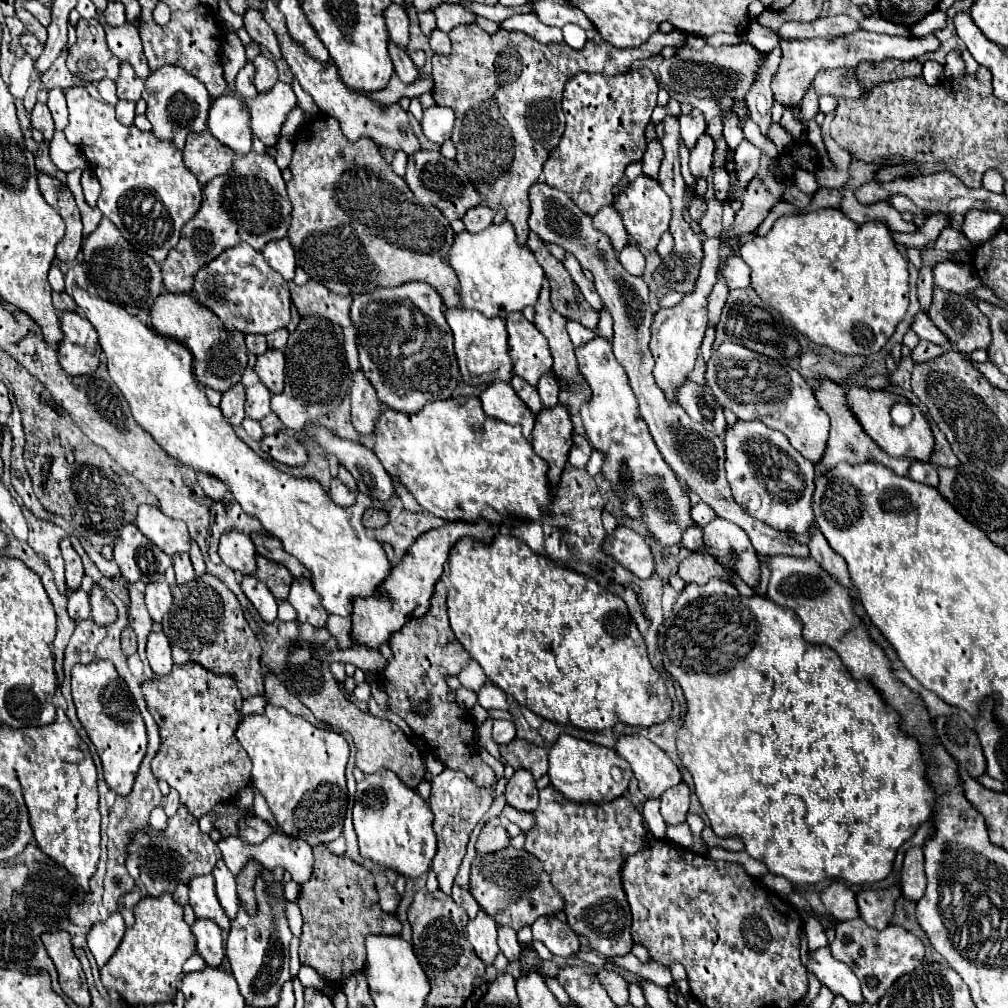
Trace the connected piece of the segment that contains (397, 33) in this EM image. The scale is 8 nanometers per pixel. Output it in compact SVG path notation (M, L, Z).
M390 4L384 10L384 20L388 34L392 36L392 42L404 48L408 44L408 16L404 8L400 4Z

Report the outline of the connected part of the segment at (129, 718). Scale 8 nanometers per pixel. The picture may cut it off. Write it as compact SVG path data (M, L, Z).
M94 660L90 664L76 664L72 670L72 698L78 720L96 746L104 766L104 780L110 790L128 796L134 784L138 766L146 754L146 728L142 722L126 682L118 676L108 660Z

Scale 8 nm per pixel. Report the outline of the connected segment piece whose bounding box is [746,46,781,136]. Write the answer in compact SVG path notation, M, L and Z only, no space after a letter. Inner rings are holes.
M776 46L774 50L768 52L768 58L764 60L764 66L760 68L760 74L756 76L756 82L754 82L754 86L750 88L750 92L746 96L750 118L760 128L760 132L764 136L768 136L768 128L772 124L770 108L774 104L774 96L772 96L772 90L770 90L770 80L776 74L780 61L780 46Z

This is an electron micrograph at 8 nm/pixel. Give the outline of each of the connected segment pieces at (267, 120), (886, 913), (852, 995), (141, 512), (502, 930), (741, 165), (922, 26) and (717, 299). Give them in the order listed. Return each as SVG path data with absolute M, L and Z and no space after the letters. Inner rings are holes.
M276 82L274 90L258 94L256 100L248 104L250 108L250 128L266 146L272 146L280 138L280 126L284 124L288 112L296 106L296 96L290 84Z
M900 886L860 890L856 894L860 918L868 922L868 926L876 930L884 930L890 924L890 918L894 914L894 904L900 896L902 896Z
M828 946L812 954L812 958L808 960L808 970L812 970L818 976L818 980L826 984L834 994L844 996L848 1004L854 1004L854 1006L864 1004L864 996L856 974L852 974L852 970L844 966L844 962L838 962L830 954Z
M140 506L134 524L168 556L190 552L190 534L186 524L164 516L158 506Z
M500 926L500 928L498 928L498 946L500 946L500 950L504 952L504 956L506 956L510 962L518 962L518 960L520 960L522 946L518 944L516 930L512 930L512 928L508 928L508 926Z
M742 140L742 144L738 146L738 150L734 154L734 162L736 162L736 174L734 174L732 190L744 190L746 184L754 178L754 174L758 170L760 150L756 146L752 146L750 142Z
M934 10L926 18L922 18L918 24L914 24L910 30L914 36L924 36L924 34L936 32L938 28L944 28L944 22L946 22L946 14L942 10Z
M716 282L714 288L712 288L712 294L708 296L708 320L710 322L718 322L718 316L720 316L720 310L726 302L726 296L728 296L728 286L724 286L724 282Z

